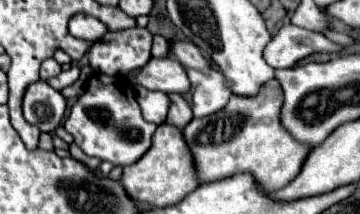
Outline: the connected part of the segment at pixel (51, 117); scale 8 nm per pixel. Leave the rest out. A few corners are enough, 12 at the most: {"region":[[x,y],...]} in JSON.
{"region":[[39,80],[23,98],[25,120],[41,132],[61,126],[67,102]]}

